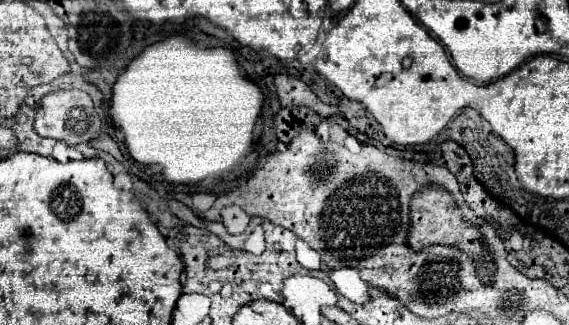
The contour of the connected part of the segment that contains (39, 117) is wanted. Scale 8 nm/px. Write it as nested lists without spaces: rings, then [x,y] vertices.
[[[60,90],[60,92],[50,92],[48,96],[42,98],[42,104],[40,104],[38,114],[36,114],[34,130],[42,138],[54,138],[54,140],[66,142],[68,146],[78,146],[78,144],[86,144],[98,136],[100,118],[94,110],[92,98],[86,92],[82,92],[82,90]]]

